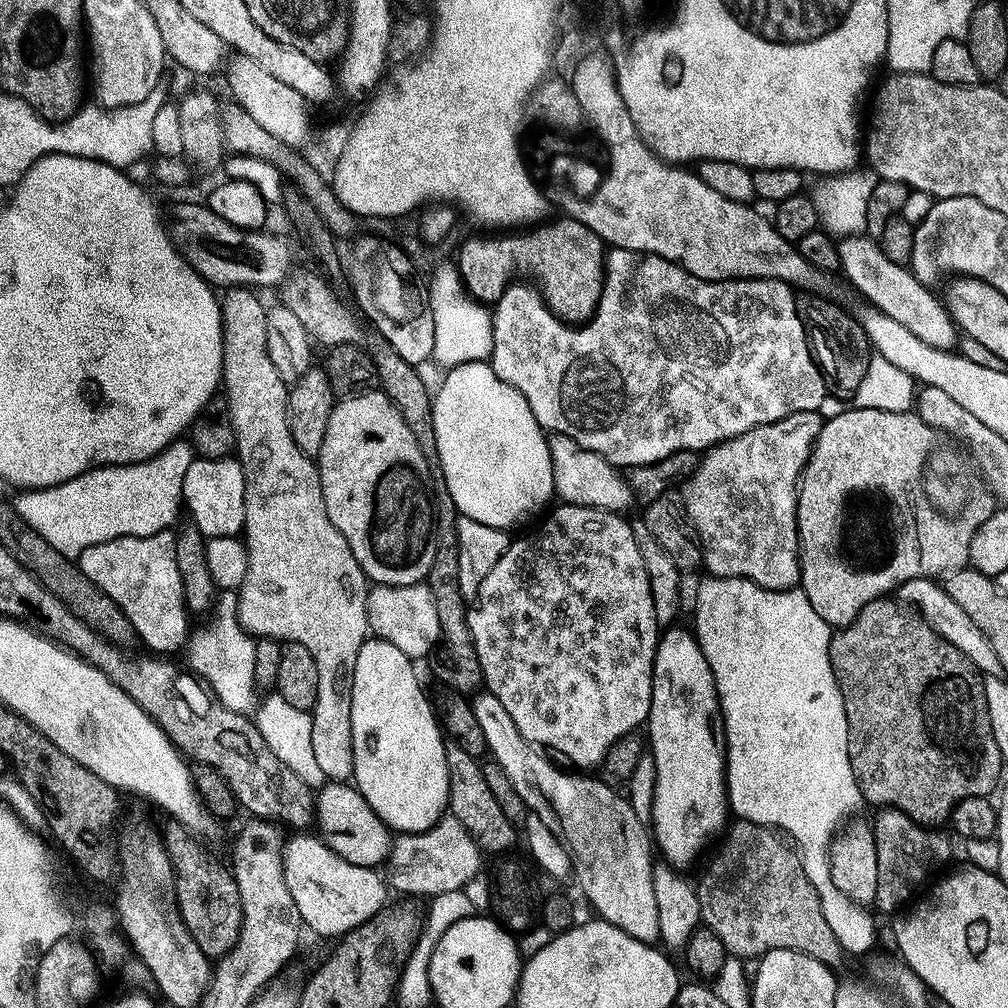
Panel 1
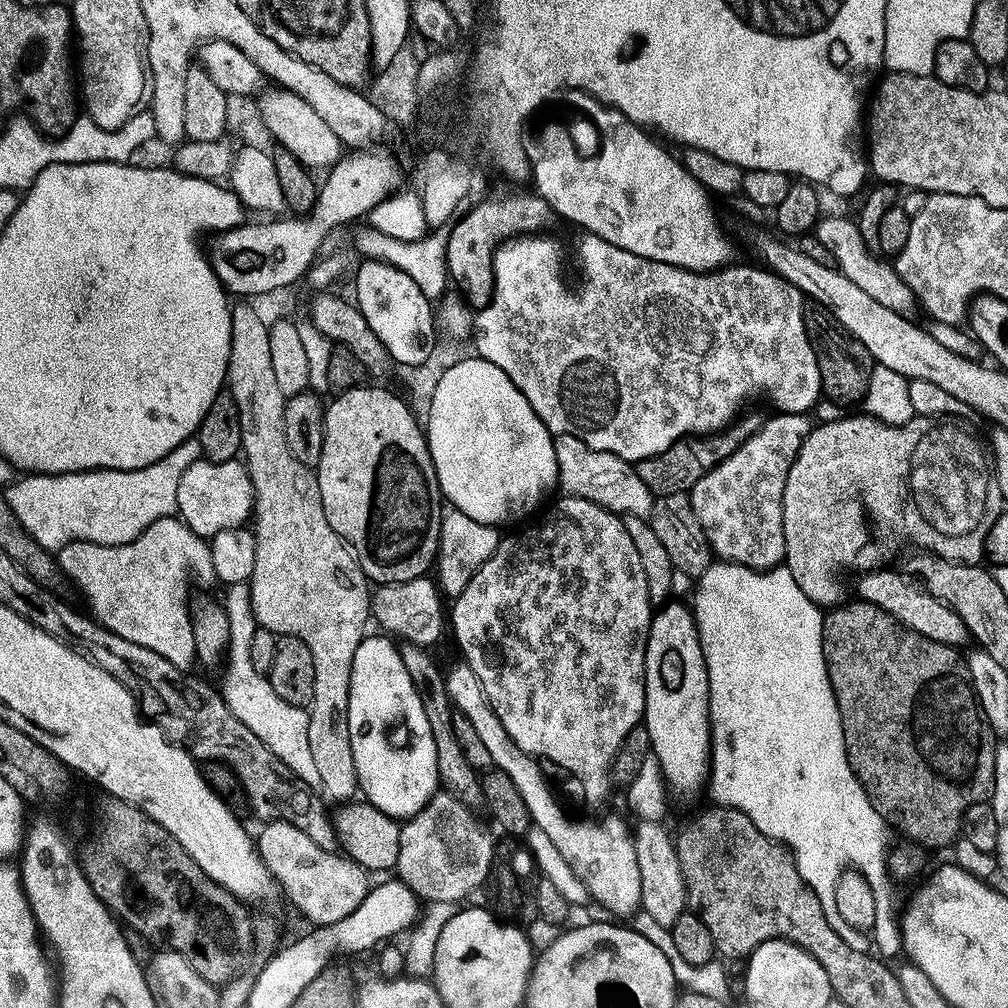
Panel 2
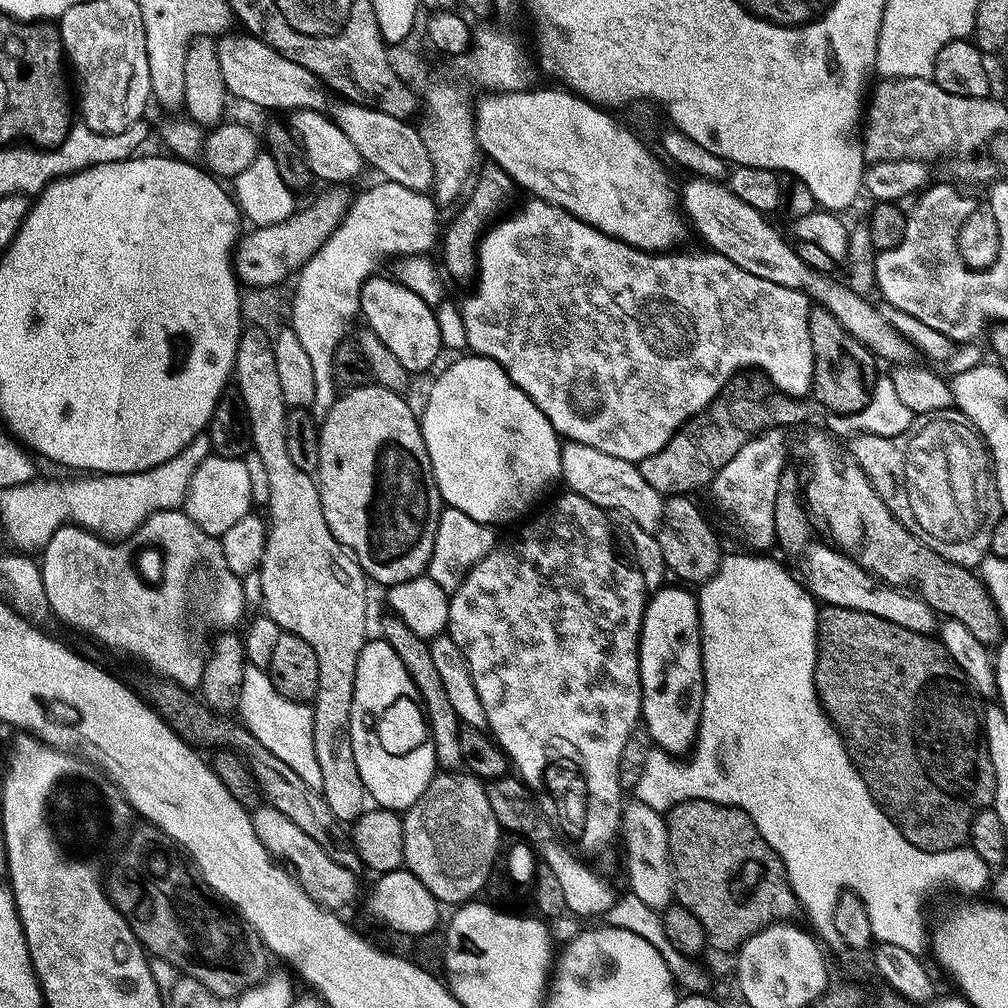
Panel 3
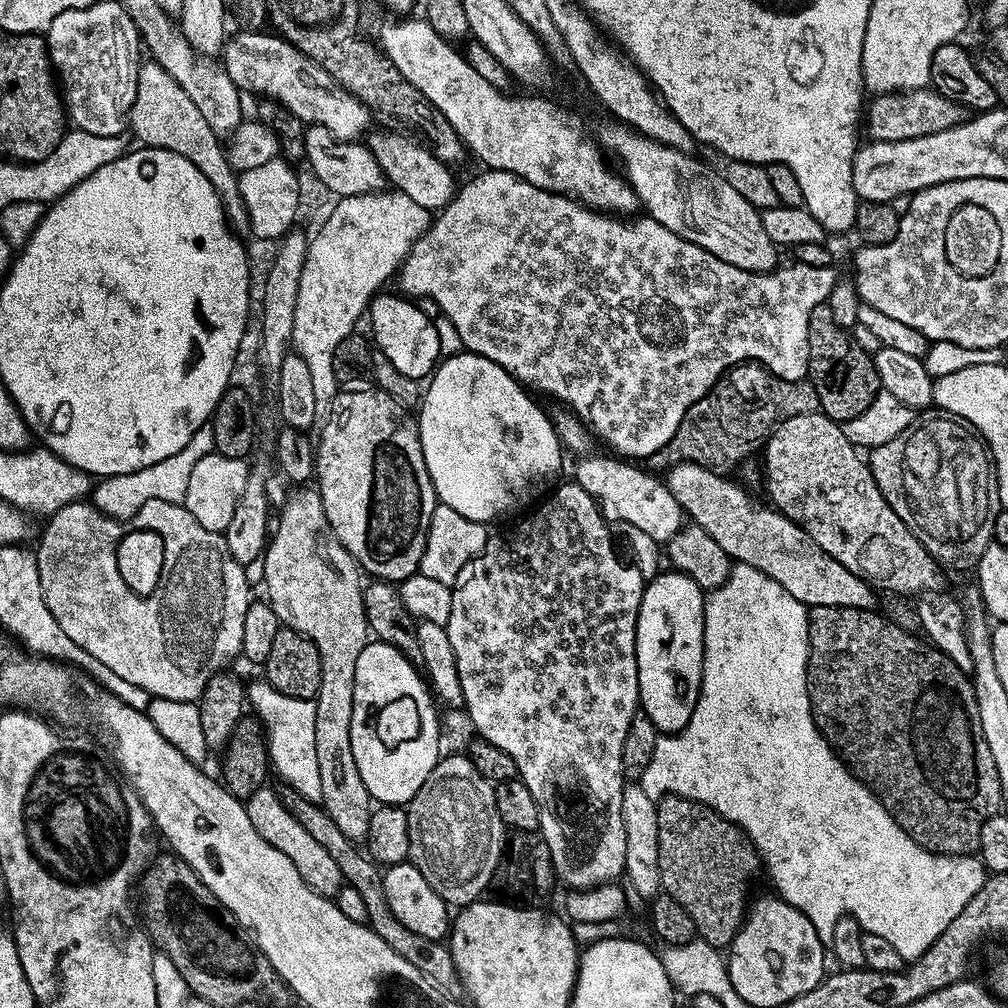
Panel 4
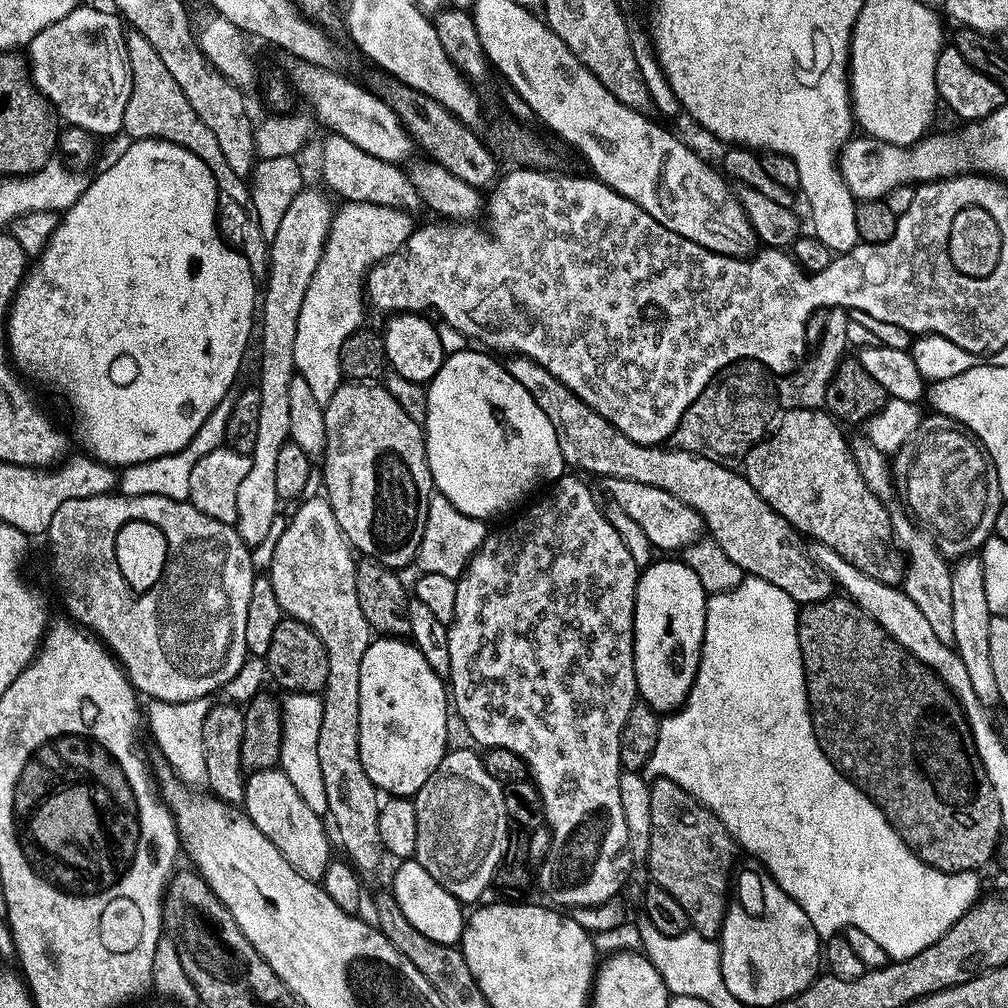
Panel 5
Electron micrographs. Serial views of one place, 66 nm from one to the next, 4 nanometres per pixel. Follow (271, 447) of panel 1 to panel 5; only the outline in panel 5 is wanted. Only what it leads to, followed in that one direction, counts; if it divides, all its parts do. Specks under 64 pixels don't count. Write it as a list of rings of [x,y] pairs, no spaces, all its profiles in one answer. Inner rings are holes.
[[[320,498],[320,500],[308,500],[305,502],[304,505],[301,506],[300,509],[297,510],[296,513],[293,514],[292,517],[289,518],[288,520],[288,525],[285,526],[284,528],[284,533],[281,534],[280,537],[277,535],[275,537],[276,540],[276,545],[273,546],[272,548],[272,572],[270,571],[270,579],[272,582],[272,589],[274,590],[274,594],[278,598],[278,606],[280,607],[281,613],[285,617],[297,620],[298,622],[302,622],[306,626],[310,626],[310,630],[314,630],[314,634],[318,634],[318,638],[322,638],[322,646],[326,646],[326,654],[328,655],[328,677],[326,678],[326,686],[324,687],[323,693],[322,693],[322,699],[324,702],[324,705],[322,706],[322,731],[318,733],[318,763],[321,764],[322,766],[322,778],[323,780],[326,781],[326,802],[328,803],[328,816],[330,817],[330,824],[332,820],[331,827],[334,829],[336,827],[336,832],[338,835],[340,835],[340,844],[342,847],[344,847],[344,852],[343,855],[347,857],[349,861],[361,873],[367,874],[367,872],[372,872],[375,870],[376,867],[379,866],[380,864],[380,856],[382,857],[382,845],[380,843],[380,831],[378,830],[378,818],[380,817],[380,806],[382,803],[381,797],[378,795],[378,790],[377,788],[374,787],[374,785],[370,782],[370,778],[366,774],[366,770],[362,766],[362,758],[360,757],[360,727],[358,726],[358,678],[360,677],[360,671],[362,670],[362,654],[366,654],[366,650],[368,649],[370,641],[373,639],[374,633],[371,628],[369,628],[368,623],[366,622],[366,618],[362,614],[362,606],[358,606],[358,590],[356,589],[356,566],[357,566],[357,561],[355,559],[352,560],[352,556],[354,557],[354,552],[353,549],[350,547],[348,543],[348,539],[344,536],[344,531],[340,529],[338,526],[338,518],[334,518],[334,510],[330,506],[330,502],[328,501],[327,498]]]

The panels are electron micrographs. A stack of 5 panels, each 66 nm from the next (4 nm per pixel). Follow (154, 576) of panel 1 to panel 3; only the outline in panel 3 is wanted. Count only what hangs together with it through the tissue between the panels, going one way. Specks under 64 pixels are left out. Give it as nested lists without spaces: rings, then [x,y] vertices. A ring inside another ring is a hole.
[[[171,508],[150,514],[132,533],[130,540],[136,546],[159,548],[164,553],[162,576],[158,583],[152,585],[140,577],[134,563],[134,552],[124,545],[127,543],[113,542],[77,524],[63,524],[50,542],[46,542],[38,560],[51,615],[65,620],[70,627],[93,636],[98,643],[116,652],[137,656],[163,679],[185,690],[199,689],[202,670],[208,661],[210,637],[235,629],[244,612],[246,597],[241,577],[226,566],[226,554],[222,554],[219,539],[203,532],[183,510]]]

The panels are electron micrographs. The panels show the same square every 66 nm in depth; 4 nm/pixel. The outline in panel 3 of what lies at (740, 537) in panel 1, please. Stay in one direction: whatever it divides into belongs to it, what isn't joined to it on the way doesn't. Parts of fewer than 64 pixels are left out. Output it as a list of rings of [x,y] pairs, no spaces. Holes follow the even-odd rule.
[[[771,428],[769,432],[764,432],[761,436],[756,436],[750,442],[746,442],[746,446],[742,446],[742,450],[738,450],[738,454],[734,454],[734,458],[730,458],[730,462],[726,462],[726,466],[722,466],[722,470],[718,470],[718,474],[710,485],[713,498],[720,503],[722,511],[732,515],[733,522],[740,527],[741,534],[748,539],[749,546],[747,545],[747,547],[752,550],[768,550],[768,547],[776,544],[774,510],[780,480],[786,471],[784,463],[788,460],[788,440],[784,434],[786,434],[784,428]]]

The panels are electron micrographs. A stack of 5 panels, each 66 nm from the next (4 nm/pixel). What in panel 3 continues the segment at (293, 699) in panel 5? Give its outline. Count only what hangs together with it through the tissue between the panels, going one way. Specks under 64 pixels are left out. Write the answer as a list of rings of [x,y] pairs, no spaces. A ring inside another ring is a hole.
[[[245,663],[238,716],[248,732],[254,734],[254,738],[274,754],[274,758],[282,758],[282,762],[286,762],[286,766],[306,782],[306,786],[322,793],[322,769],[314,755],[314,711],[309,705],[282,698],[282,694],[274,690],[274,682],[270,682],[265,669]]]

